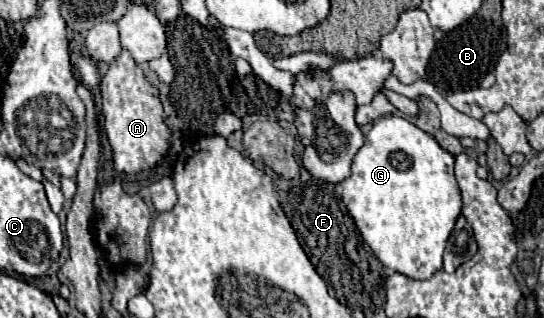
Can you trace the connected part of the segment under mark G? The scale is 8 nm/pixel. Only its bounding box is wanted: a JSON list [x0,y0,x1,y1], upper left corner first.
[342,116,462,280]

